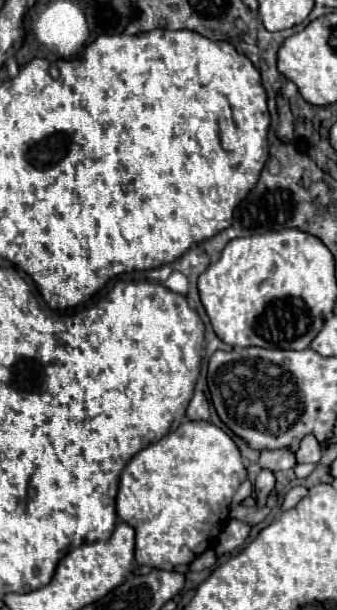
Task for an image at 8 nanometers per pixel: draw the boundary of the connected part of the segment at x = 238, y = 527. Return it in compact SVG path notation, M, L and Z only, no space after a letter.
M234 519L228 521L226 527L224 527L222 533L220 533L220 541L218 541L216 553L218 553L218 555L224 555L226 551L228 551L228 553L234 551L236 547L240 547L240 545L246 541L248 533L250 533L250 527L248 527L248 525L240 523L240 521L234 521Z

